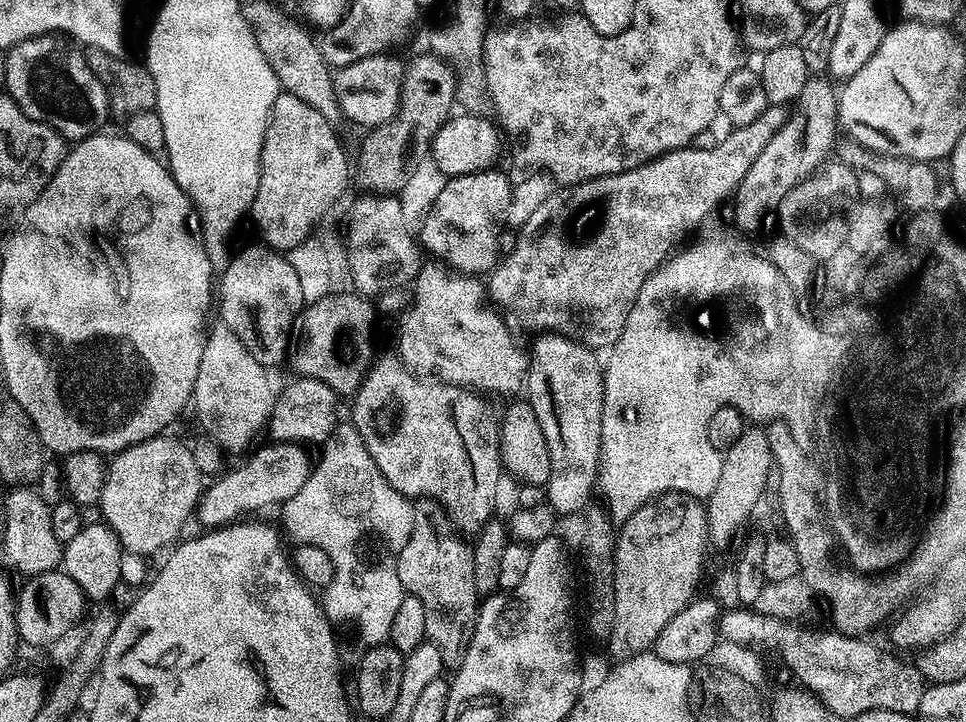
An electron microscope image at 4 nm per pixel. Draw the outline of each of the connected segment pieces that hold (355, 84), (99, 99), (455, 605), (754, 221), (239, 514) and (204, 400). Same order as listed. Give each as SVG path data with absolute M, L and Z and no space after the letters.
M392 55L368 56L335 69L332 81L345 121L365 124L365 129L371 130L378 124L394 119L400 108L400 83L404 80L406 64L403 59L400 61Z
M60 34L35 36L7 49L3 57L6 74L2 78L7 95L18 102L28 116L55 128L65 141L79 142L95 136L107 120L108 95L102 82L90 70L88 57L71 39Z
M417 499L412 509L414 530L410 530L410 538L402 546L402 554L398 554L398 578L405 593L418 598L426 609L427 643L438 645L445 669L455 670L470 646L478 611L472 550L459 540L461 537L448 519L444 505L437 500Z
M816 74L808 79L806 86L802 86L802 94L798 94L794 101L794 107L787 113L784 125L770 138L762 154L758 155L742 178L734 193L736 205L732 208L732 216L742 231L754 231L771 212L773 215L779 209L790 190L819 172L831 157L828 155L831 152L833 155L834 145L838 140L838 92L832 87L833 81L823 75Z
M268 442L265 448L260 448L245 464L240 464L237 468L229 470L225 476L217 475L212 481L213 484L208 484L203 489L200 500L196 504L195 519L200 519L201 529L211 530L213 528L223 528L226 524L239 521L241 518L251 517L253 514L260 514L263 508L272 508L282 506L290 498L294 498L294 494L298 494L298 490L302 490L302 486L306 482L310 471L310 460L308 464L308 456L303 447L298 444L278 444Z
M221 320L211 323L203 350L202 363L192 391L192 406L200 406L204 424L212 430L211 439L223 451L240 452L268 425L277 391L269 369L243 346L241 339Z

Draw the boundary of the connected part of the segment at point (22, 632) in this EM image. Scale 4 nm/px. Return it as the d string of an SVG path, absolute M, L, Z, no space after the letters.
M62 570L43 572L23 582L16 598L16 635L29 649L44 650L47 644L62 639L79 622L86 597L78 582Z

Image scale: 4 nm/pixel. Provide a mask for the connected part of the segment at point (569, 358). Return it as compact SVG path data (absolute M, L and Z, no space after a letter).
M557 332L537 335L530 347L530 365L526 381L526 403L538 414L542 434L546 434L546 448L550 450L550 478L546 485L546 502L557 514L576 512L594 496L596 476L600 473L600 447L602 446L602 402L604 401L604 370L602 360L595 351L560 336Z

